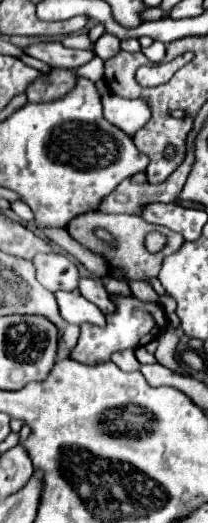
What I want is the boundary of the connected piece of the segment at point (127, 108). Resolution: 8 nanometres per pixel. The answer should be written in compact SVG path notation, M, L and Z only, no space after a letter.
M108 91L101 97L101 102L105 118L127 134L135 134L151 118L151 108L145 98L121 98Z

